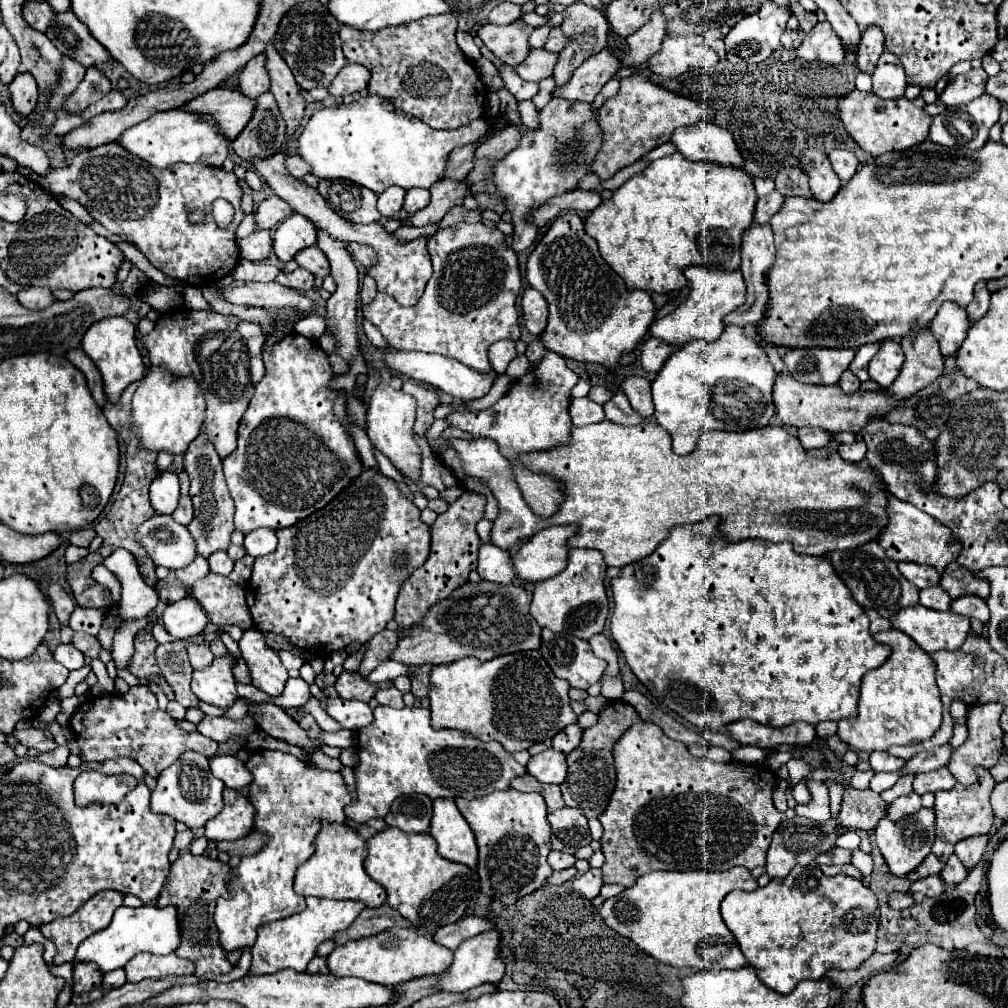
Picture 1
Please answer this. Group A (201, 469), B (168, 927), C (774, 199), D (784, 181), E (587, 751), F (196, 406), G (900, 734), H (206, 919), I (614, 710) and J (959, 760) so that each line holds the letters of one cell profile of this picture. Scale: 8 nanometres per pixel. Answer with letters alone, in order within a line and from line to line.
A
B
C
D
E I
F
G
H
J

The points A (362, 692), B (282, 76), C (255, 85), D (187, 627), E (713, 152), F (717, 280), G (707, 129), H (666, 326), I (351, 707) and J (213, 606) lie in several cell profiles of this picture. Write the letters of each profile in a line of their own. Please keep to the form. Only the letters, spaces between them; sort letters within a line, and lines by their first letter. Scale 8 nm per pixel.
A
B
C
D
E G
F H
I
J

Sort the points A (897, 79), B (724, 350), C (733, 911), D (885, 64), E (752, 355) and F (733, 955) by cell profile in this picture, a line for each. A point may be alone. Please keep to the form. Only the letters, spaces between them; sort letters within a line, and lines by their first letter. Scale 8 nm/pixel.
A D
B E
C
F

